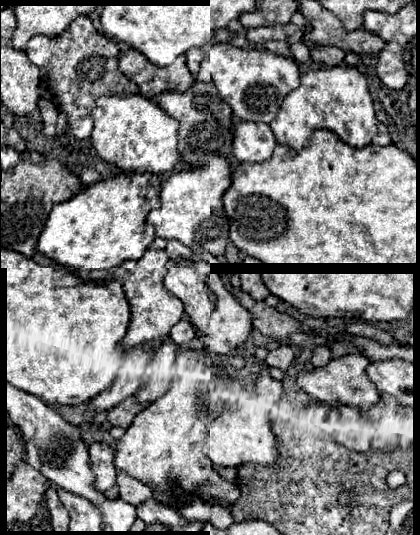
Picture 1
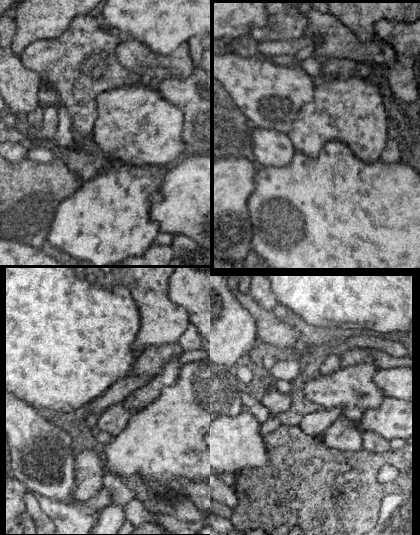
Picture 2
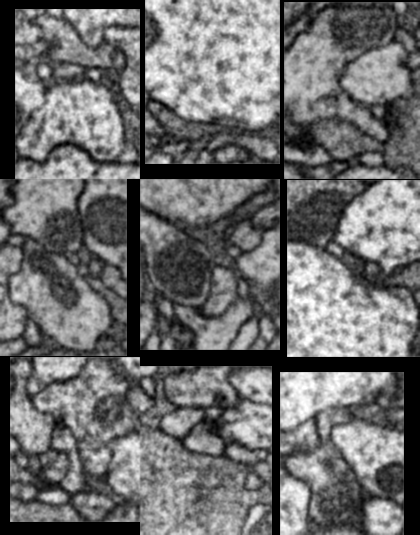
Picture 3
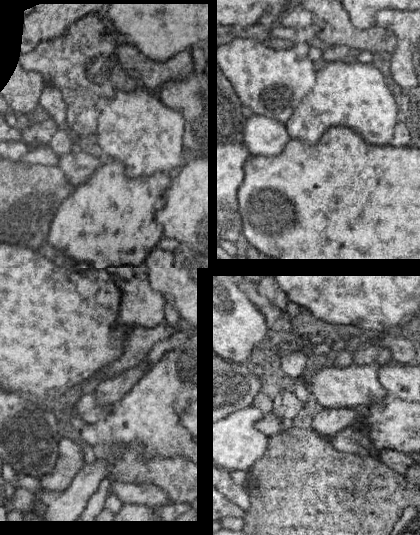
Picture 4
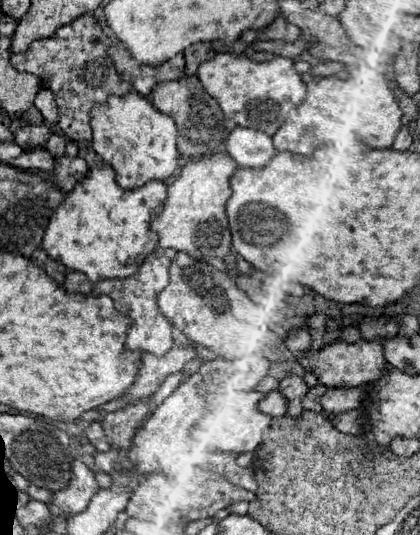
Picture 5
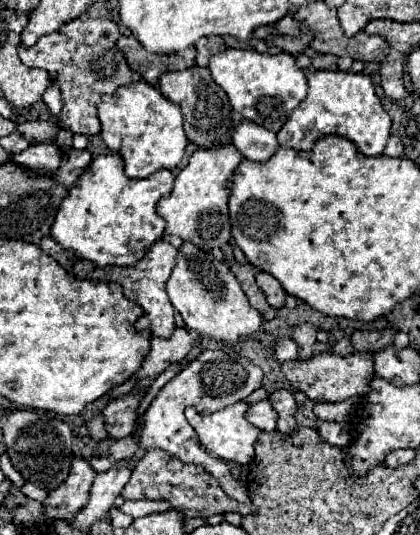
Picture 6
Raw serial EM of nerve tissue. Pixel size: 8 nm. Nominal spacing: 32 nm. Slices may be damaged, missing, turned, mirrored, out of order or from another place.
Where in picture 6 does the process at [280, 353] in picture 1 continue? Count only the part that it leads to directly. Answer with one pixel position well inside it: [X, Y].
[286, 350]

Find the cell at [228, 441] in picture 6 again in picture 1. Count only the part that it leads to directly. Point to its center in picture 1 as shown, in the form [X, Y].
[231, 439]

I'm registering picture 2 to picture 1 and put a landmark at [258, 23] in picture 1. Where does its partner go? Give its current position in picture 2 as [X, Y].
[268, 37]

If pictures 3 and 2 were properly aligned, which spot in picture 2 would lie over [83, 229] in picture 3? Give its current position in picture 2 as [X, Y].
[251, 230]

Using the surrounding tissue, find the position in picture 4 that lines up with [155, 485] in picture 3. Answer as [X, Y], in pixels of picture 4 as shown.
[306, 484]

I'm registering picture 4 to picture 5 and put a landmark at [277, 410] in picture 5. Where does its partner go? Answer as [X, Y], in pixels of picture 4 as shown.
[270, 430]

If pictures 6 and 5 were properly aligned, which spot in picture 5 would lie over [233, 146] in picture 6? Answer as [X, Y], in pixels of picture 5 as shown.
[225, 152]

